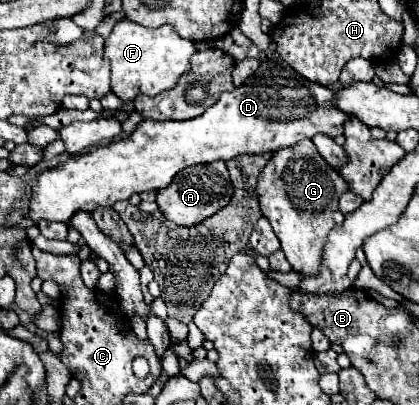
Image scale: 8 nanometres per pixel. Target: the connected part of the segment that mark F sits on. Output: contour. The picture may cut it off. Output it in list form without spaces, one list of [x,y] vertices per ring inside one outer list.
[[[120,20],[104,42],[104,58],[112,64],[112,92],[124,102],[134,100],[138,94],[154,98],[170,90],[178,78],[190,70],[190,56],[194,52],[196,44],[178,38],[172,26],[146,28],[130,20]]]

